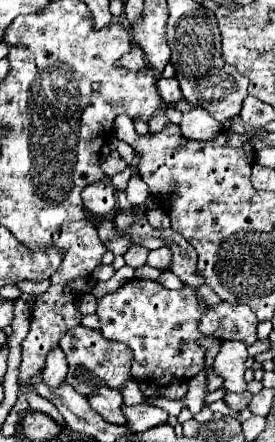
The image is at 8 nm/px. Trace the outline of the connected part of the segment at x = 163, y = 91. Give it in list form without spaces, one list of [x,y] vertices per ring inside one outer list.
[[[159,77],[155,81],[155,87],[157,87],[157,93],[163,97],[163,101],[167,101],[167,103],[175,103],[175,101],[179,101],[183,97],[181,89],[179,89],[179,83],[177,83],[175,77],[169,77],[169,79]]]

